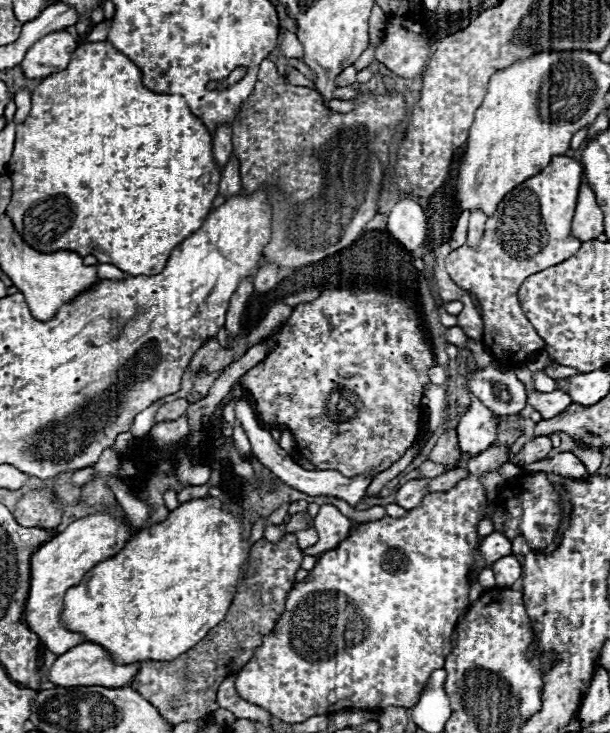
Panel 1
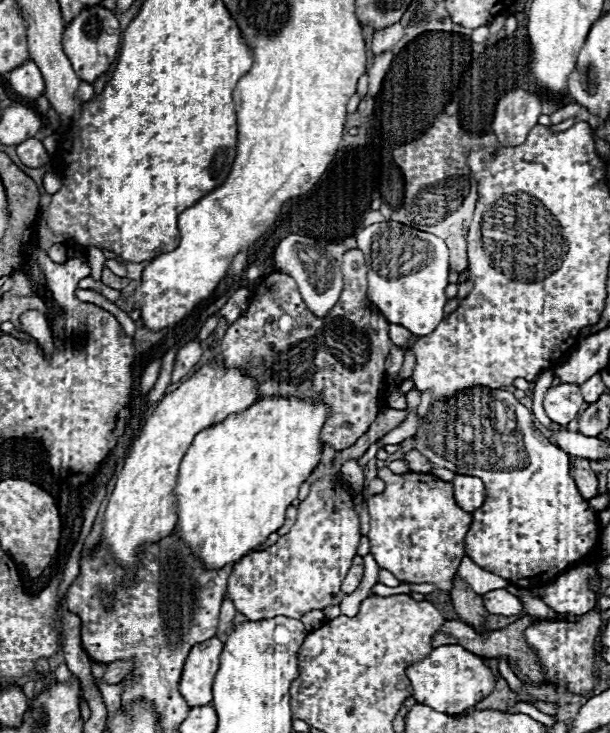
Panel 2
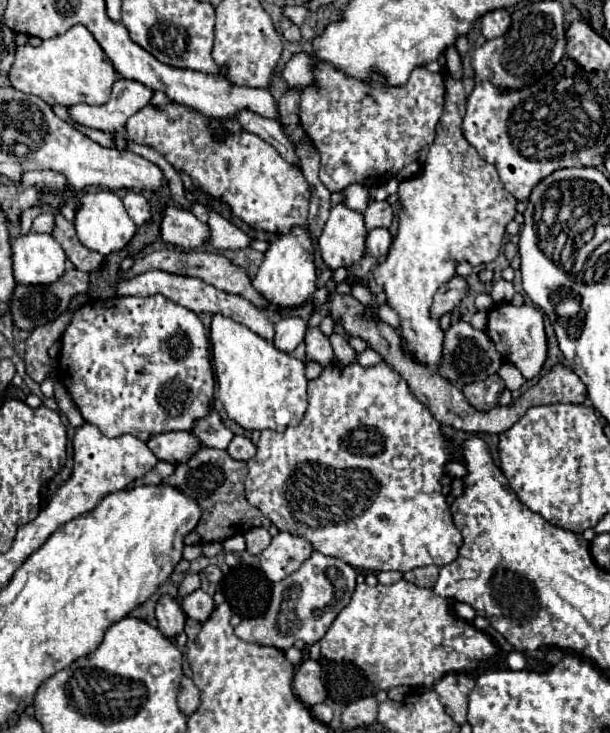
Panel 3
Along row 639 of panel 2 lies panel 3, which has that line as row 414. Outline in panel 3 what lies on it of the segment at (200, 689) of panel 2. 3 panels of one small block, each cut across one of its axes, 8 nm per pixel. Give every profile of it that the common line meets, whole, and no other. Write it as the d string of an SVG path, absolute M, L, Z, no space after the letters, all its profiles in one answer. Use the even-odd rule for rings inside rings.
M212 408L212 412L200 420L196 426L194 426L194 436L198 436L198 440L208 446L208 448L218 448L218 450L226 450L230 440L234 438L234 432L228 430L224 424L222 424L222 418L220 414Z

